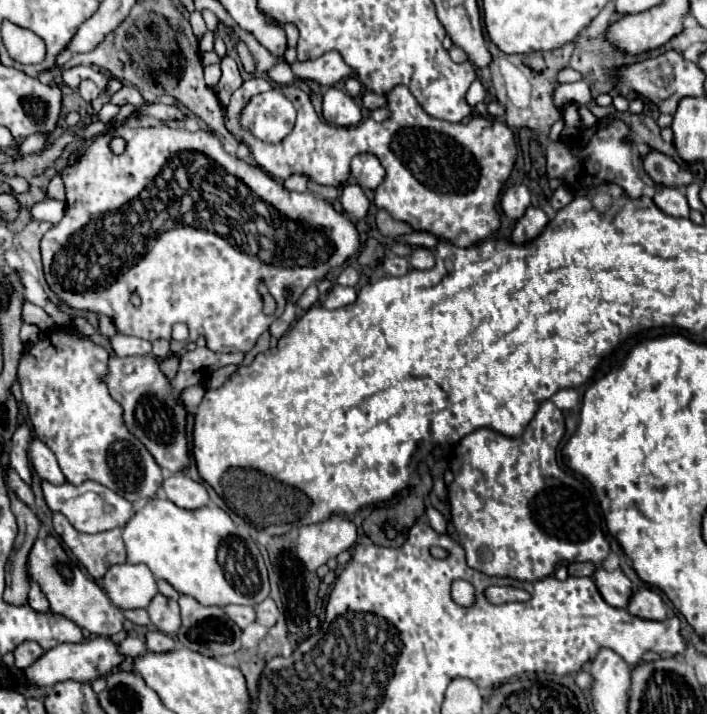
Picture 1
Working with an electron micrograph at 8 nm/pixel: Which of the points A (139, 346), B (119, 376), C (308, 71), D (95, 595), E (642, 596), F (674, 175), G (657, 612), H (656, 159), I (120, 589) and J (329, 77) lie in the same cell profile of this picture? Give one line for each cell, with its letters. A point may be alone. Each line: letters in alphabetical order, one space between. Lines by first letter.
A
B
C J
D
E G
F H
I

